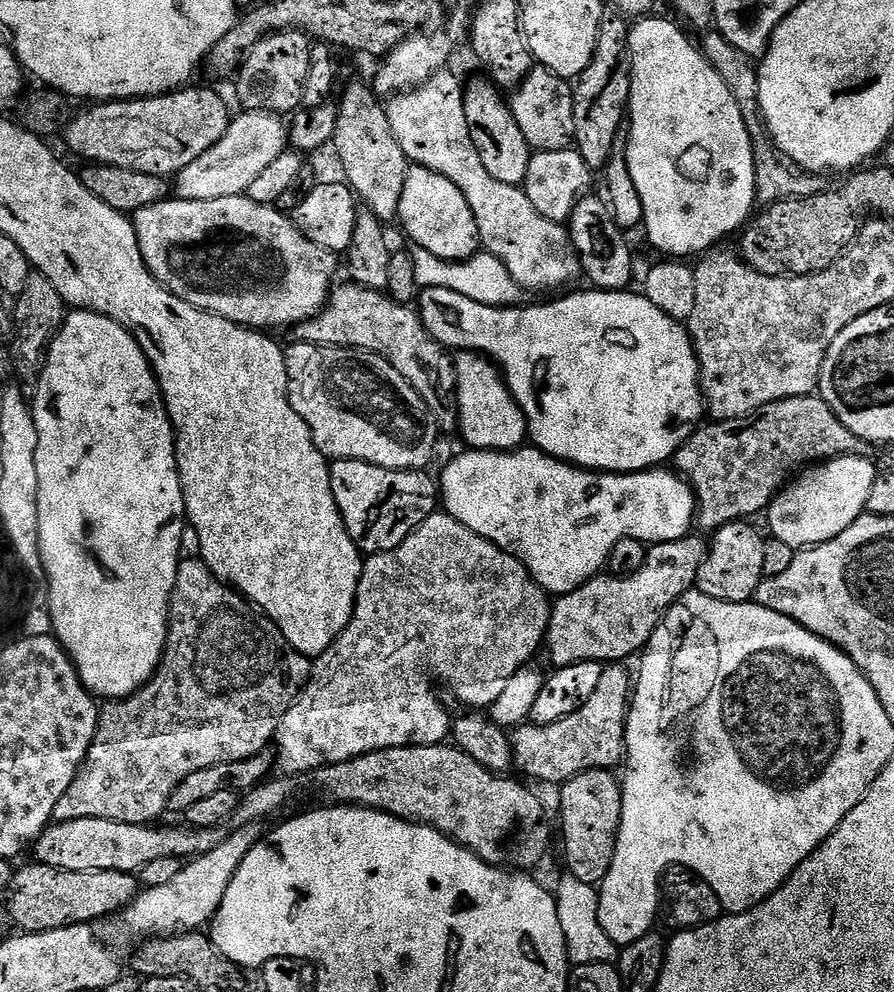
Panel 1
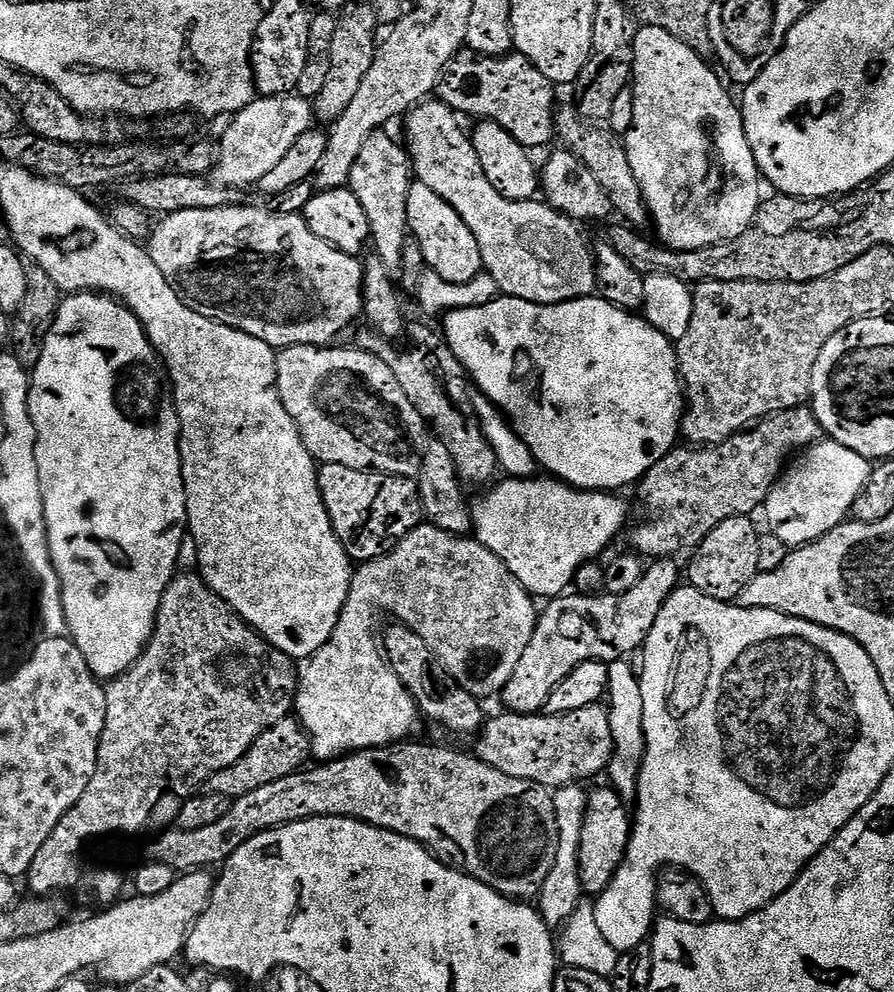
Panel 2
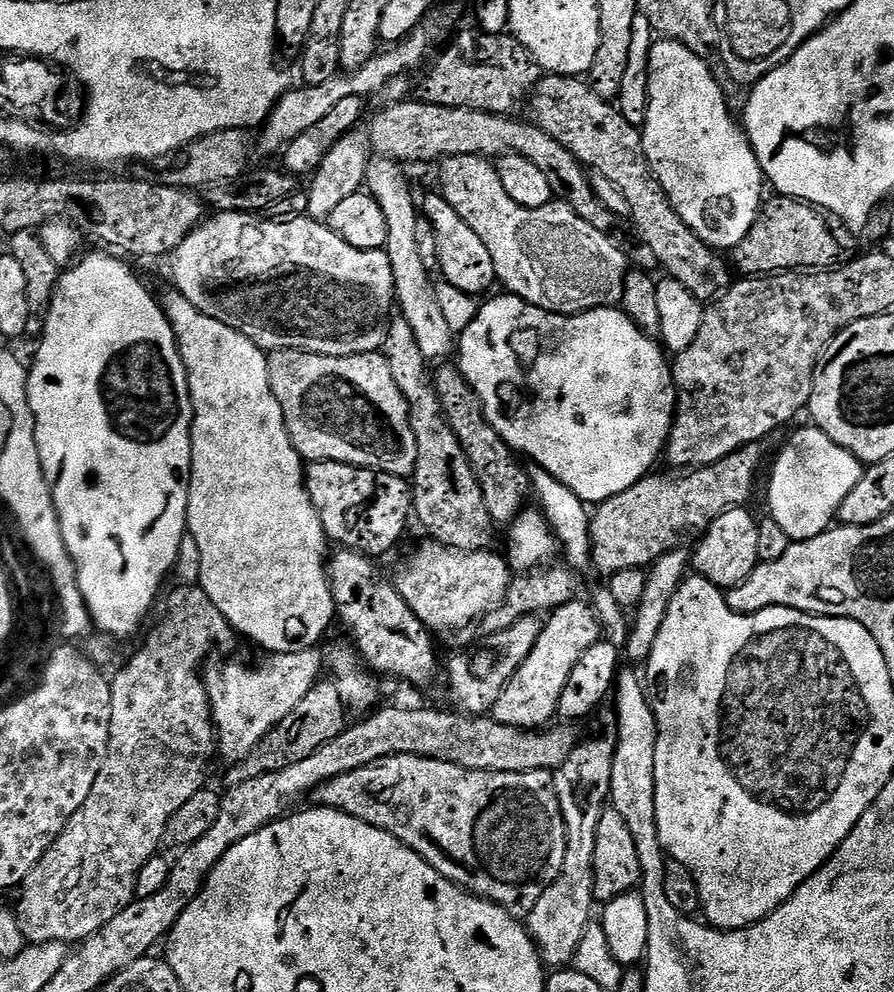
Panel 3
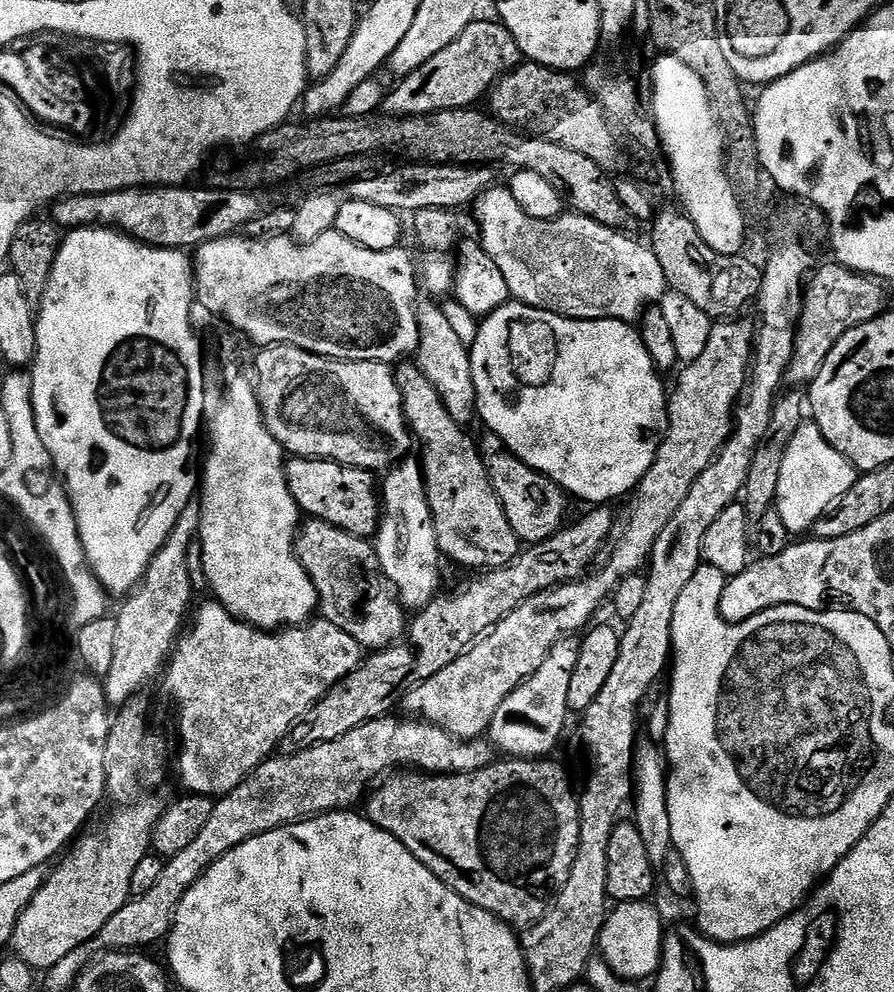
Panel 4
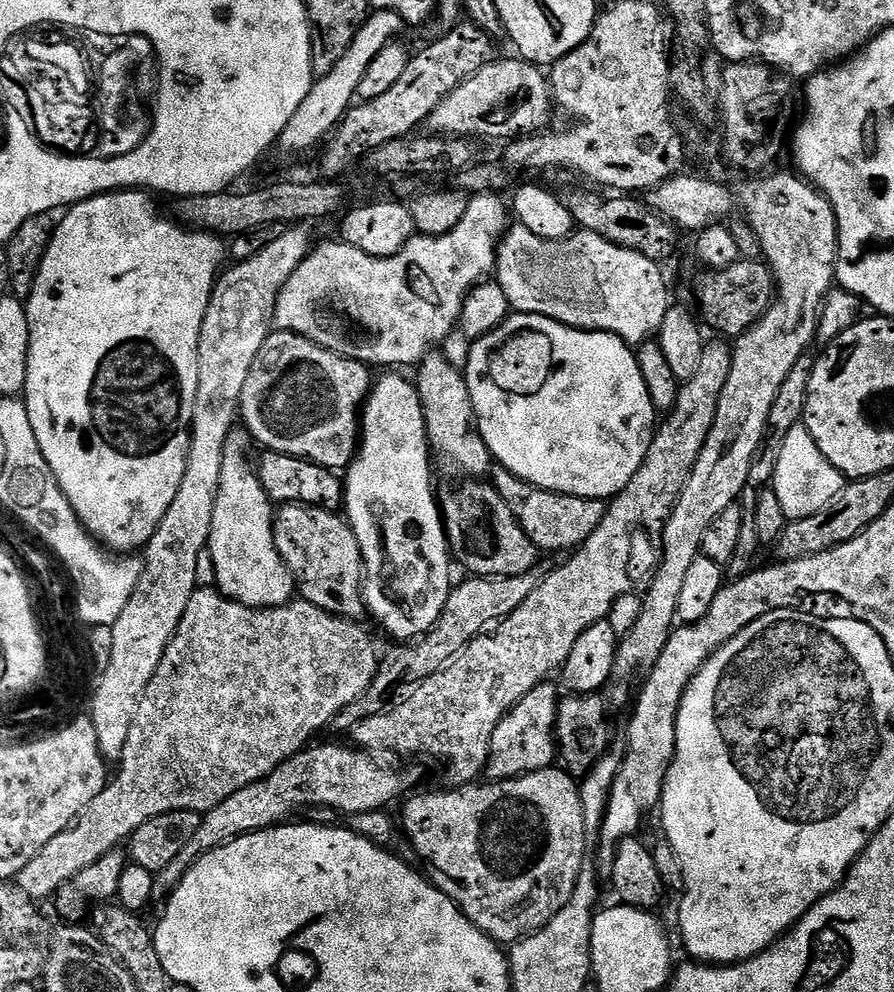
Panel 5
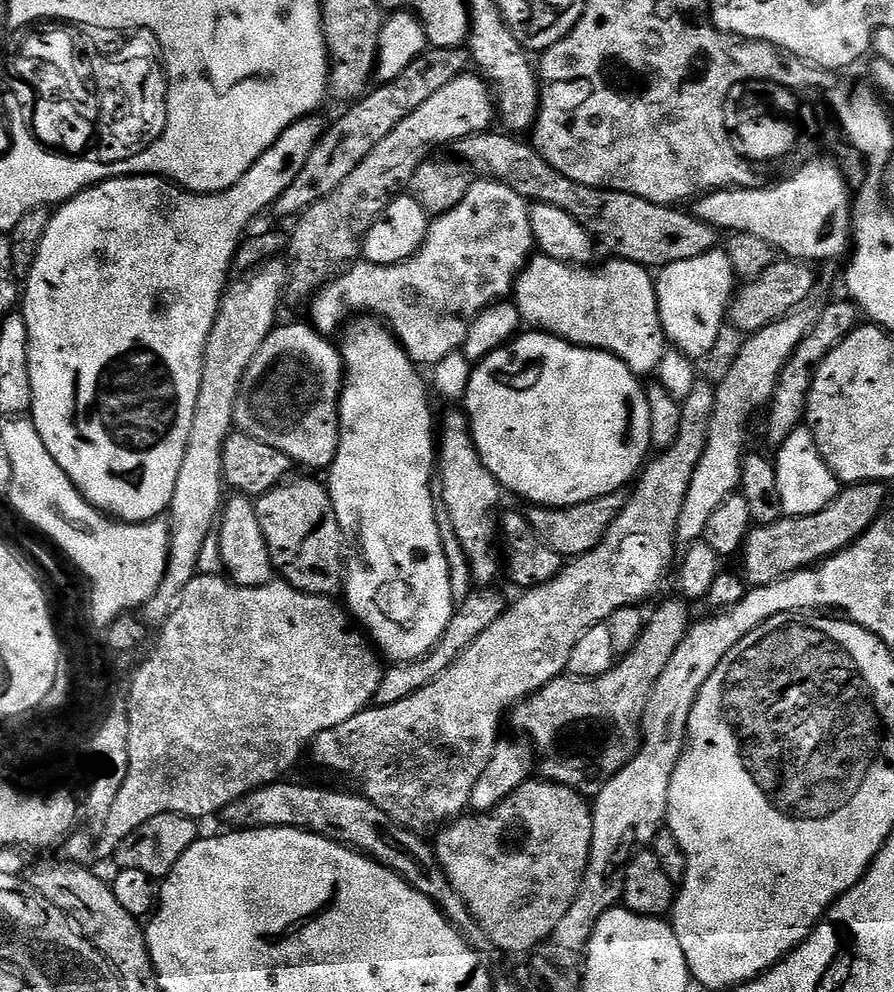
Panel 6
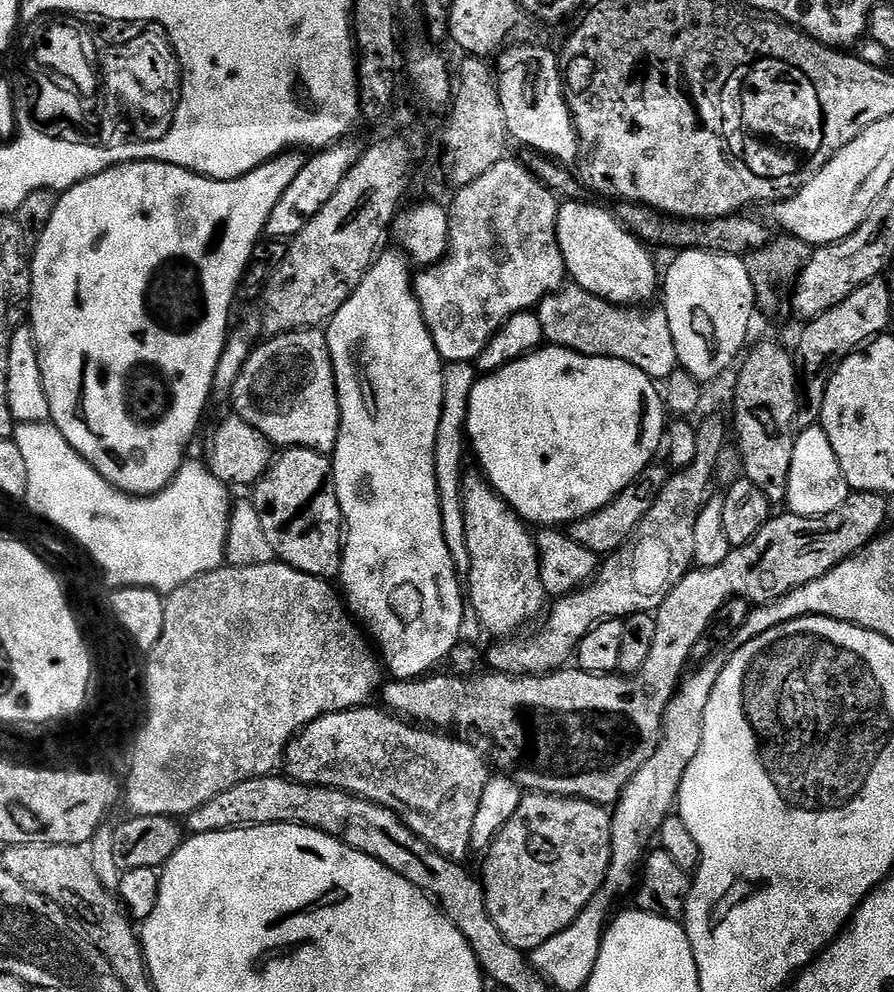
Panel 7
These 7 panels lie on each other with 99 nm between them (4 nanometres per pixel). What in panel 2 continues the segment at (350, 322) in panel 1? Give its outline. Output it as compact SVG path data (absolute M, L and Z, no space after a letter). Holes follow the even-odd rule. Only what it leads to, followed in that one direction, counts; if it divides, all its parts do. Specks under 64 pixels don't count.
M416 328L412 332L412 345L399 352L395 343L385 340L375 331L367 331L361 334L358 347L363 352L373 352L379 360L386 362L386 366L390 366L390 370L394 370L402 390L406 390L406 398L410 398L410 402L414 402L424 415L439 444L450 450L450 458L454 458L461 481L469 485L487 485L493 479L491 476L498 472L495 452L472 409L468 394L470 377L462 362L458 362L454 350L450 350L447 340L437 329L435 332L432 328Z

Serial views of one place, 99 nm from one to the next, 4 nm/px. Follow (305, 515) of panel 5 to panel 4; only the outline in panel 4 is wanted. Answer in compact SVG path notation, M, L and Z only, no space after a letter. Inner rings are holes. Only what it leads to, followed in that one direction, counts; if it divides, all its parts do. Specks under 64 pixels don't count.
M308 518L301 523L296 534L296 556L316 587L319 615L334 622L338 630L346 630L346 634L350 634L350 638L354 638L361 649L379 650L397 643L405 635L406 609L385 580L384 573L380 570L380 560L376 557L376 549L367 539L352 536L333 524Z

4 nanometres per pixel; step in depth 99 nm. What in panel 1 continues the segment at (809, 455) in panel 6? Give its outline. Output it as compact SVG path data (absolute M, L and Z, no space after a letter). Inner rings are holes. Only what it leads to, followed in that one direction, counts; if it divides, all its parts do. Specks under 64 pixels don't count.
M838 456L801 471L766 510L770 534L796 552L832 541L865 513L877 475L877 465L863 456Z

